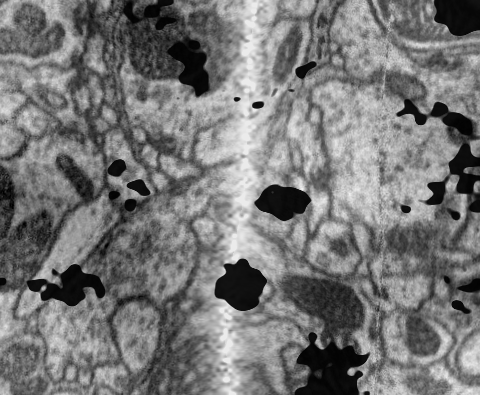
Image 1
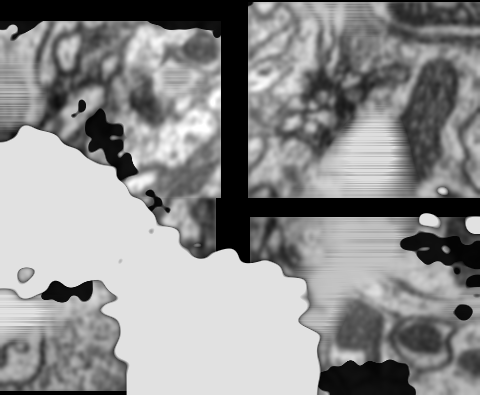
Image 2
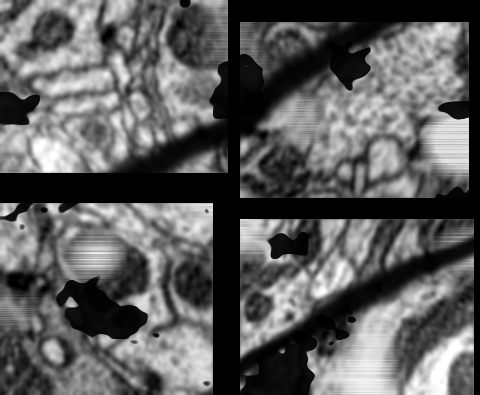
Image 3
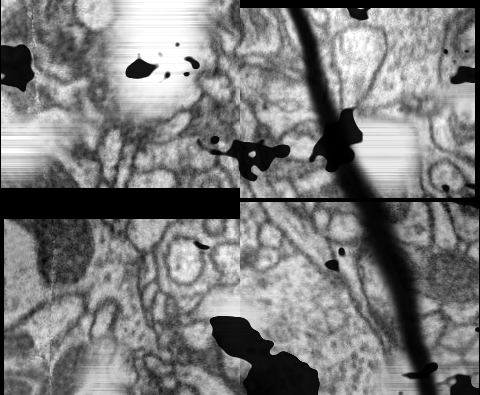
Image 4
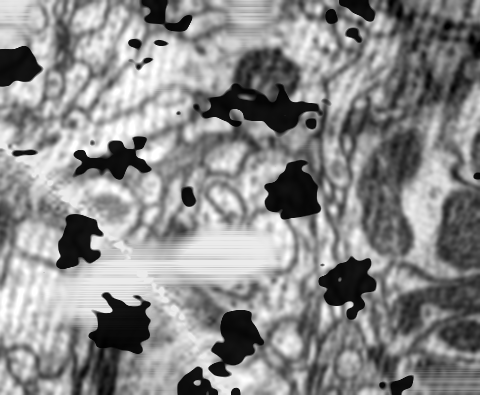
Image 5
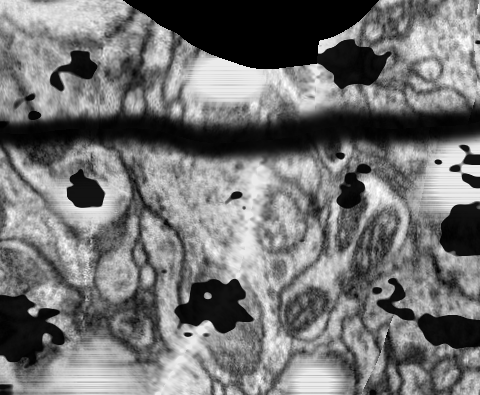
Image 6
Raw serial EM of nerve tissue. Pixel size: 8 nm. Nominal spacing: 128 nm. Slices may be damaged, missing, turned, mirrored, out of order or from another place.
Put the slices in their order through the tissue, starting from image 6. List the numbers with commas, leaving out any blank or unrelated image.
6, 5, 4, 2, 3, 1

